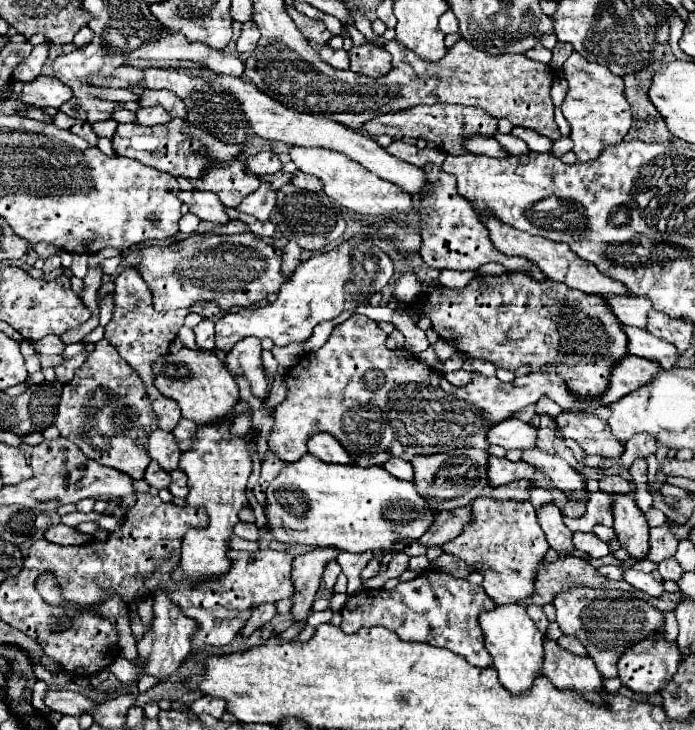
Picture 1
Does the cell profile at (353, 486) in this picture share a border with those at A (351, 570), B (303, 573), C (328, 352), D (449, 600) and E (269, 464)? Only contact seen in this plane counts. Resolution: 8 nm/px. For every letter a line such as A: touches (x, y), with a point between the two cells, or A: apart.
A: touches (357, 552)
B: touches (326, 548)
C: touches (367, 467)
D: apart
E: touches (271, 481)

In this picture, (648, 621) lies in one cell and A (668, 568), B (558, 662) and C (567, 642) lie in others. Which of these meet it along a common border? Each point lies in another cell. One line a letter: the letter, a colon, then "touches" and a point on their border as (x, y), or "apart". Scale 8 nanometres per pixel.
A: apart
B: touches (595, 666)
C: touches (579, 640)

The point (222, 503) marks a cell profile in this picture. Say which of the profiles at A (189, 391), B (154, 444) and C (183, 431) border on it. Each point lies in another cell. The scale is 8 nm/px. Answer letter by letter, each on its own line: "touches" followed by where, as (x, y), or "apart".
A: touches (215, 421)
B: touches (178, 460)
C: touches (192, 440)

